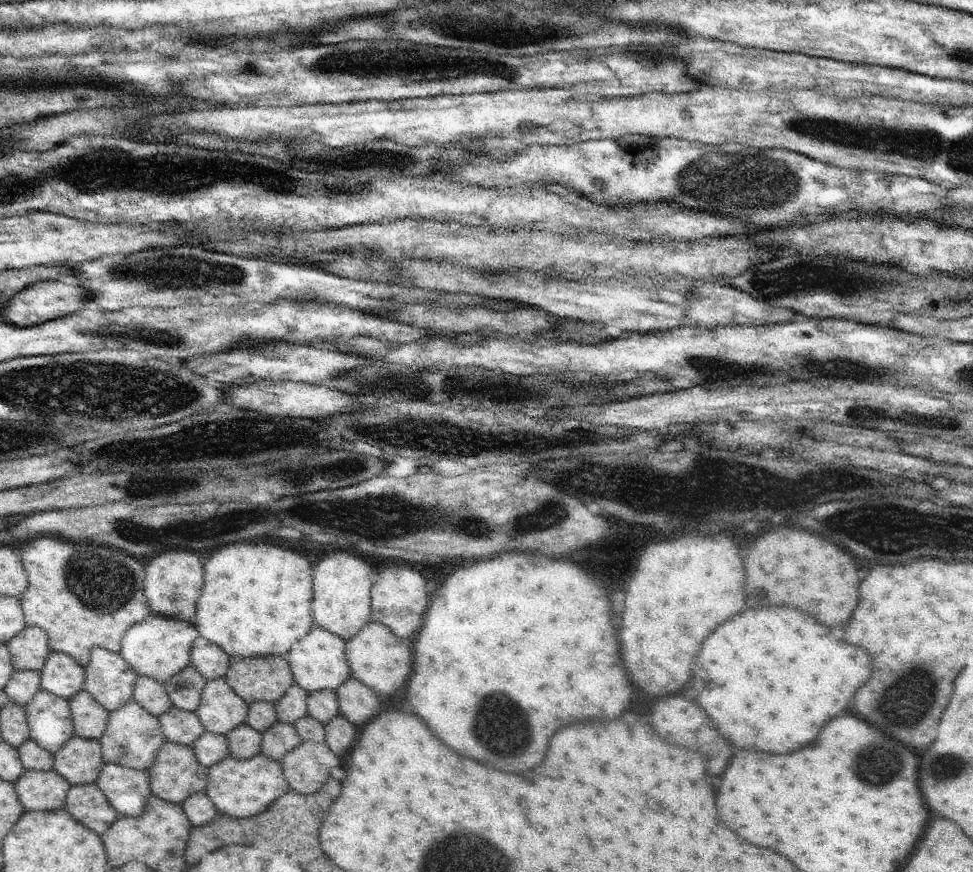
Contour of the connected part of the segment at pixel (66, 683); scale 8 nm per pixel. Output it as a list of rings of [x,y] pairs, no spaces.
[[[51,652],[40,672],[41,690],[64,700],[69,701],[83,690],[85,668],[64,652]]]

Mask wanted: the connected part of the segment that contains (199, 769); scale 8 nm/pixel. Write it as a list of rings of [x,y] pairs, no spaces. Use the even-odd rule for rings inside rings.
[[[166,739],[160,746],[160,752],[156,754],[156,760],[152,762],[149,769],[151,792],[162,800],[181,804],[192,794],[205,792],[209,777],[209,767],[198,762],[193,746],[182,746],[174,744]]]

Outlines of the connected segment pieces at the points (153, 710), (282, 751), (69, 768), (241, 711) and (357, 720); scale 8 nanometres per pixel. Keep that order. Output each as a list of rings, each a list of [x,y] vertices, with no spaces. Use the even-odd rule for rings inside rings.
[[[142,674],[136,678],[133,700],[138,701],[144,710],[148,710],[152,716],[156,717],[164,714],[173,705],[166,694],[165,683],[142,676]]]
[[[276,720],[262,735],[261,753],[266,758],[281,761],[301,741],[294,724],[286,724]]]
[[[74,736],[56,752],[54,769],[71,786],[94,783],[105,765],[102,753],[100,741]]]
[[[225,677],[207,681],[195,712],[206,731],[227,735],[244,724],[248,710],[249,704],[232,690]]]
[[[352,676],[344,684],[340,684],[335,693],[338,697],[339,714],[348,718],[359,729],[362,724],[367,724],[382,712],[380,704],[384,700],[370,686]]]

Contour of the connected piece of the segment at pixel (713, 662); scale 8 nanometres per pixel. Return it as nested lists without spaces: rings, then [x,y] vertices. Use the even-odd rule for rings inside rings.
[[[760,608],[760,610],[746,610],[738,616],[734,616],[732,620],[724,622],[720,628],[716,628],[706,640],[704,640],[704,646],[694,662],[694,668],[692,668],[692,674],[694,676],[694,688],[696,688],[696,698],[698,702],[702,704],[702,708],[708,710],[710,718],[718,724],[720,732],[730,738],[730,744],[740,748],[740,750],[760,750],[760,752],[770,752],[770,754],[792,754],[796,750],[802,750],[804,746],[808,746],[818,734],[820,730],[836,716],[844,714],[852,696],[856,694],[856,690],[868,680],[872,672],[872,660],[870,656],[860,650],[860,648],[854,648],[854,646],[848,646],[844,644],[842,640],[838,640],[832,630],[828,632],[826,626],[818,624],[814,618],[808,618],[806,614],[798,612],[798,610],[792,610],[792,608]]]

